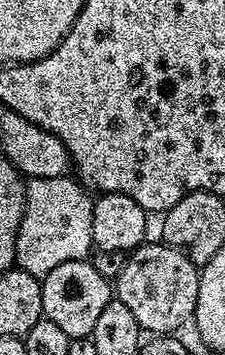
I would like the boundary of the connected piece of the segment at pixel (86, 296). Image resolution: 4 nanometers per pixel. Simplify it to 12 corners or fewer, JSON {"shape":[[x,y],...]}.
{"shape":[[88,260],[58,264],[40,287],[44,317],[91,338],[113,283]]}

